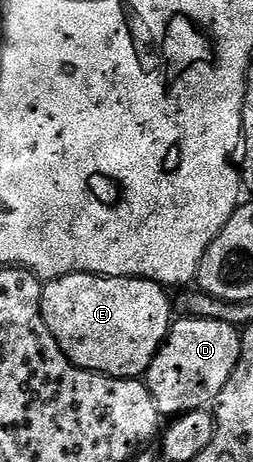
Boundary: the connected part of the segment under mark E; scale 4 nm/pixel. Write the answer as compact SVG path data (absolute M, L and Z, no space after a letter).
M72 273L44 282L41 310L51 335L55 335L55 343L59 343L71 364L108 377L141 379L148 374L175 320L174 302L169 302L165 293L168 293L166 286L145 281L142 277L101 277L98 273Z

